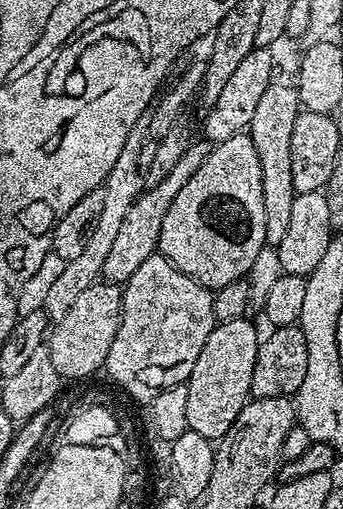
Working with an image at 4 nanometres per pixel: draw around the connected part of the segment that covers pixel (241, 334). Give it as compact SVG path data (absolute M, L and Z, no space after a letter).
M241 317L226 322L217 322L211 336L207 336L207 344L203 344L203 352L199 352L199 360L195 360L195 368L191 368L191 376L187 383L187 424L190 430L199 432L199 436L207 436L210 440L222 438L231 428L235 416L243 409L251 395L251 372L255 372L255 356L259 333L248 322L248 317Z

